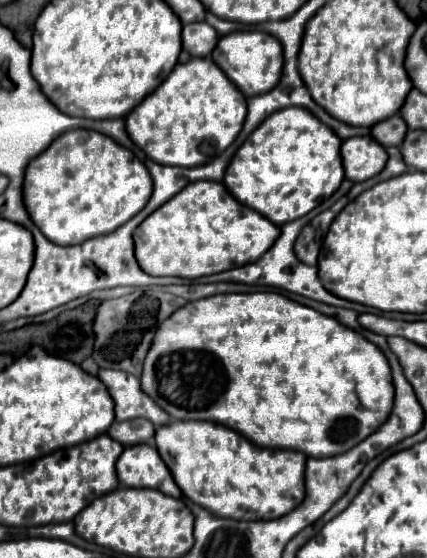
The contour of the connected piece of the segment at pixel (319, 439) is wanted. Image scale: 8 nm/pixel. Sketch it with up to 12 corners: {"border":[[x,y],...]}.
{"border":[[276,292],[188,302],[142,376],[174,420],[334,456],[390,366]]}

